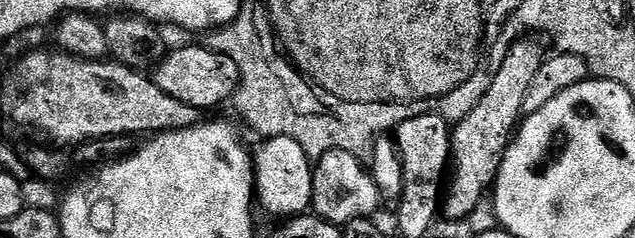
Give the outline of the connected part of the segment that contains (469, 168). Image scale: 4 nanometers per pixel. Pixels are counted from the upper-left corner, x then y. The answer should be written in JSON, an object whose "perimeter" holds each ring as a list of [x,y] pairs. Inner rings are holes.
{"perimeter":[[[515,41],[509,44],[505,55],[501,56],[498,72],[493,72],[488,86],[482,92],[481,99],[473,104],[474,107],[452,131],[452,171],[454,167],[454,180],[450,183],[450,192],[444,195],[444,215],[450,219],[466,219],[482,203],[482,198],[487,198],[488,192],[493,188],[501,165],[502,155],[512,142],[516,126],[523,118],[522,106],[524,105],[525,90],[532,84],[532,79],[536,77],[537,71],[542,67],[544,54],[542,47],[538,43],[522,43],[526,41]]]}

